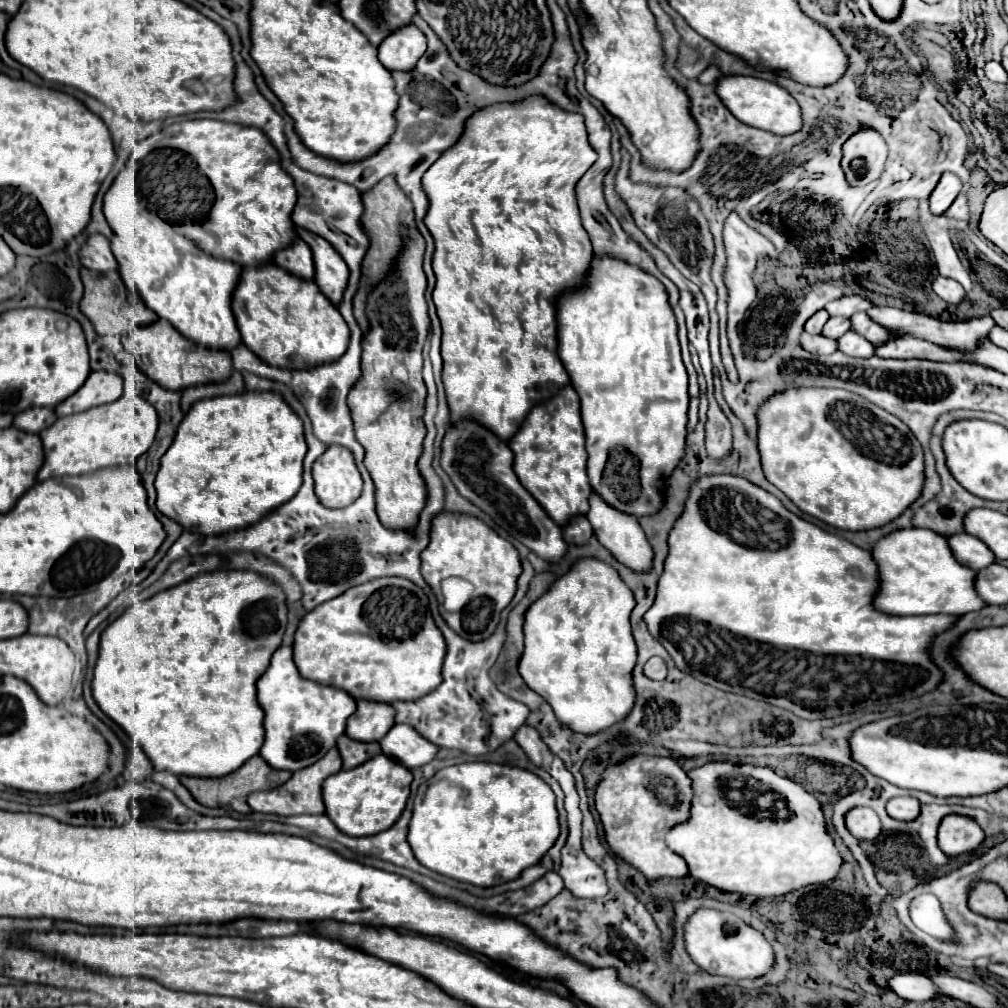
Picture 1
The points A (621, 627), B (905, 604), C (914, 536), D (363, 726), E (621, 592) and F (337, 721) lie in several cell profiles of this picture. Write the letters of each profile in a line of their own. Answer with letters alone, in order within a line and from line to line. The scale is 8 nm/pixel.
A E
B C
D
F

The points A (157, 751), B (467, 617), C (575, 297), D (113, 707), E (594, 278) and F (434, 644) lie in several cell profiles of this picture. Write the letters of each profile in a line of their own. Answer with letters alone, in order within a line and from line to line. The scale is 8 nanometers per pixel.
A D
B
C E
F

